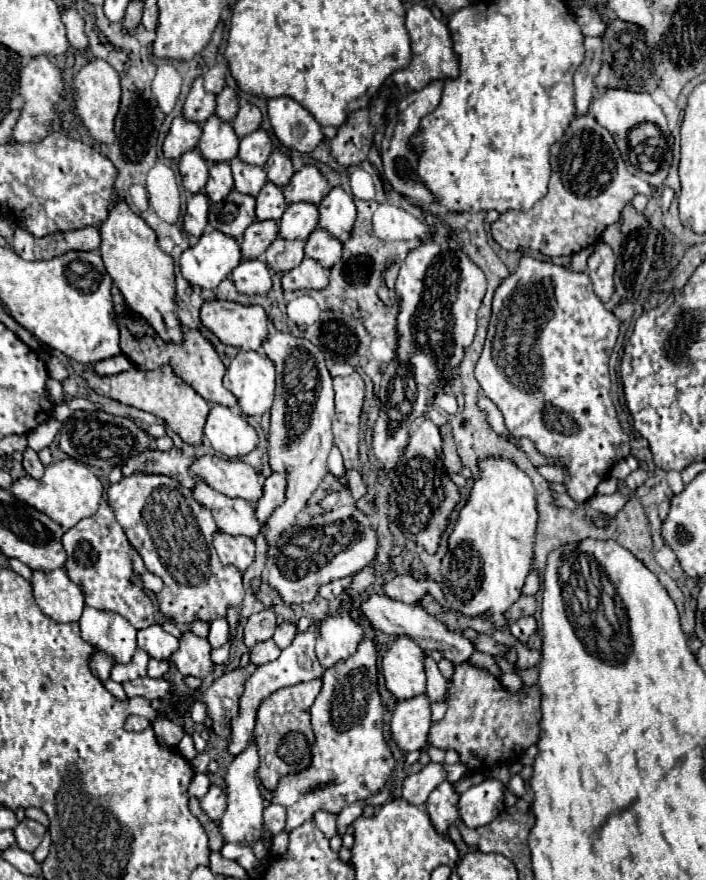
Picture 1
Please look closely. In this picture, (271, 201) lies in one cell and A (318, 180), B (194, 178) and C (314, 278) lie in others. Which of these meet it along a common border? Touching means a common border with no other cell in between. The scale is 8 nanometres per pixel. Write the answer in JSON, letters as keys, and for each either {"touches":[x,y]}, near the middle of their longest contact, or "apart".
{"A":{"touches":[284,197]},"B":"apart","C":"apart"}

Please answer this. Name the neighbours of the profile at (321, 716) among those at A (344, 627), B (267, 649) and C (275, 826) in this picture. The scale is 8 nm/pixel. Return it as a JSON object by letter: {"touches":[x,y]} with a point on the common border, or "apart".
{"A":{"touches":[345,659]},"B":"apart","C":{"touches":[285,812]}}

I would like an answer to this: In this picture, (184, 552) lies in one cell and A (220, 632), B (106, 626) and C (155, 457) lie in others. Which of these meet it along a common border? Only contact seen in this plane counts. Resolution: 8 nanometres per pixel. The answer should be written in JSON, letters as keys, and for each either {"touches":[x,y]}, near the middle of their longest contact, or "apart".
{"A":{"touches":[217,618]},"B":"apart","C":{"touches":[161,474]}}

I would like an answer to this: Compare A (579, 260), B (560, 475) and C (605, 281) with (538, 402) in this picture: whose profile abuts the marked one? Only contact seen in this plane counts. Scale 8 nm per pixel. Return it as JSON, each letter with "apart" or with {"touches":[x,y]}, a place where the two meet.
{"A":{"touches":[577,271]},"B":{"touches":[564,469]},"C":{"touches":[593,289]}}

